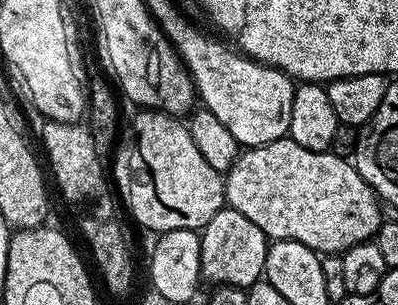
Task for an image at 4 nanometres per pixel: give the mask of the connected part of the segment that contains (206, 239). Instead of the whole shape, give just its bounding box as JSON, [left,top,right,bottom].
[199,208,269,289]

